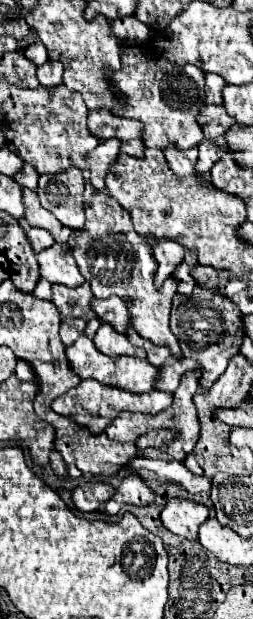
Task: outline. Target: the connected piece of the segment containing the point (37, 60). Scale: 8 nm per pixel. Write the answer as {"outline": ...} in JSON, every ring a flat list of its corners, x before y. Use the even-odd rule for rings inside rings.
{"outline":[[35,42,33,46,29,46,25,52,23,52,35,66,43,66,47,62,47,52,45,52,45,46,41,42]]}

